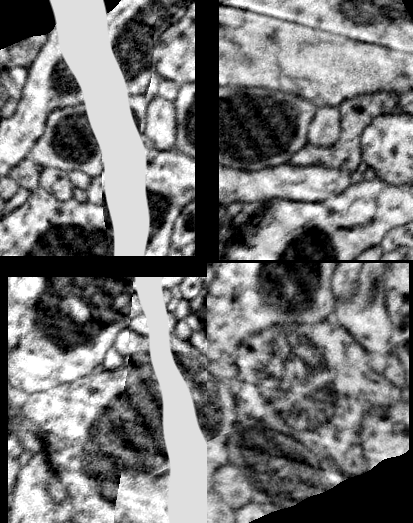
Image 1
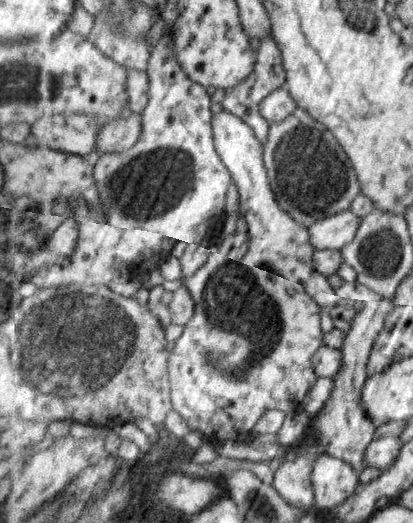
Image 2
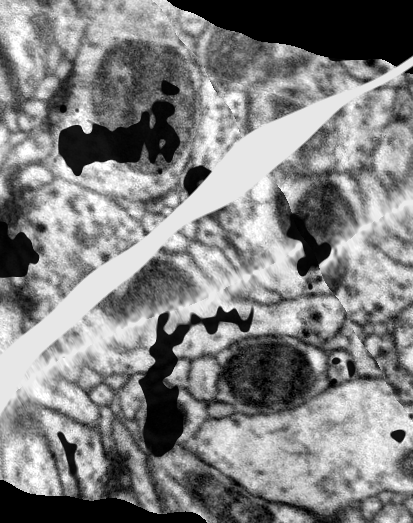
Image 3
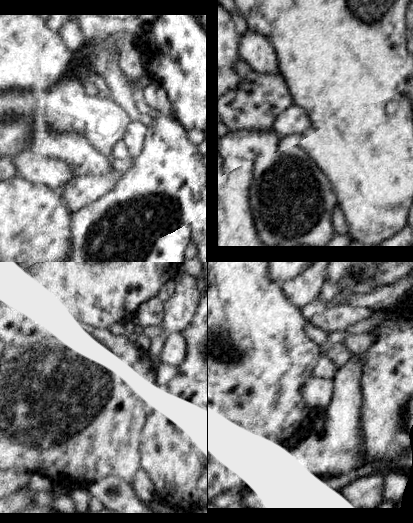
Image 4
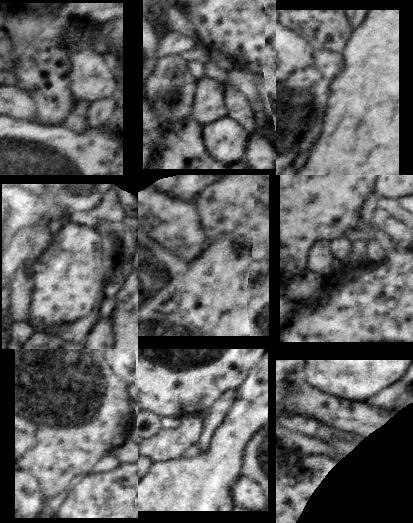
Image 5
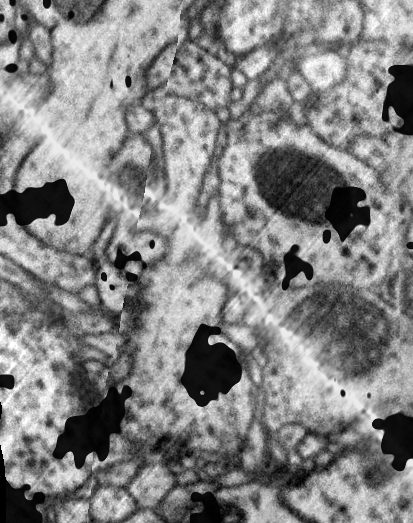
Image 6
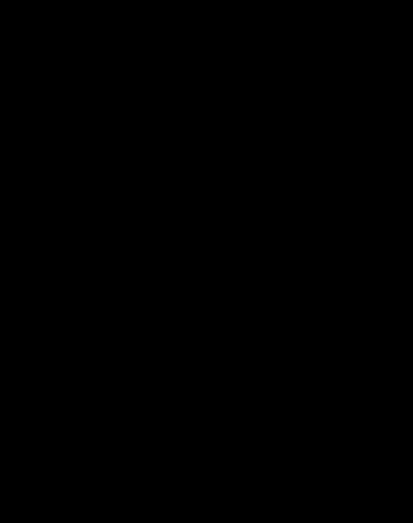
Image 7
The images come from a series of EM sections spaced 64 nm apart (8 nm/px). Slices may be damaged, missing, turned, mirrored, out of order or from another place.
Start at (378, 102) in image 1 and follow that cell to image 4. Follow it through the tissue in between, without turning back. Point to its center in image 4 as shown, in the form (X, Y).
(262, 97)

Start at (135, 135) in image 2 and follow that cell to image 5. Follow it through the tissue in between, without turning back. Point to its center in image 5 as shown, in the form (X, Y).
(7, 99)

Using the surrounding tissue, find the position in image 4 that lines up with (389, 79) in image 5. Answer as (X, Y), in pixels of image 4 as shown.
(356, 79)

